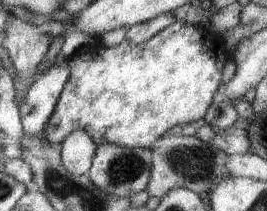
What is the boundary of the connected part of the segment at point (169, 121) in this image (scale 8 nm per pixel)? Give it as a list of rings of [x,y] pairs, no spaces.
[[[177,20],[140,45],[123,40],[116,47],[104,47],[95,41],[66,61],[70,75],[43,135],[59,147],[72,131],[84,129],[97,146],[111,143],[125,148],[150,148],[158,137],[167,134],[166,131],[204,117],[222,85],[222,69],[227,60],[228,53],[218,51],[206,27]]]

